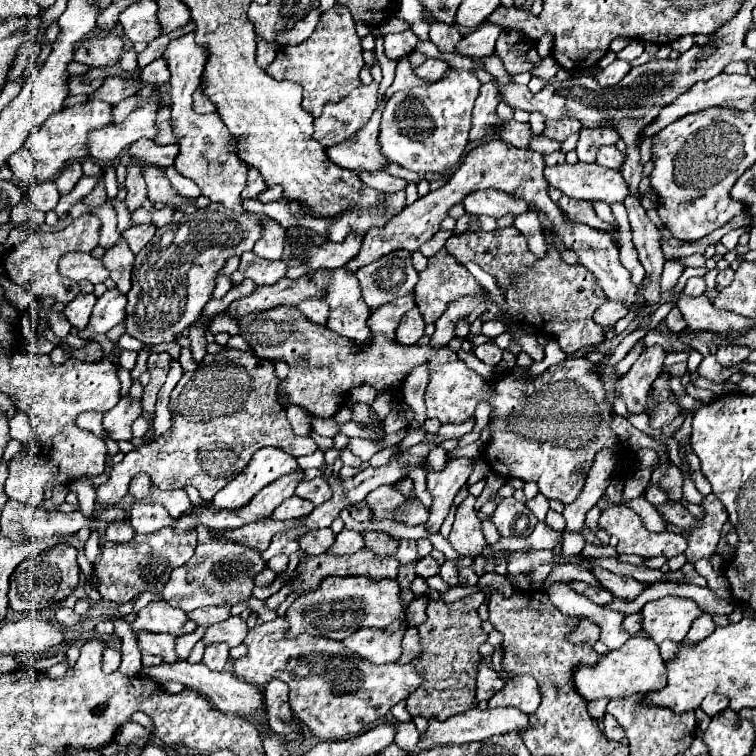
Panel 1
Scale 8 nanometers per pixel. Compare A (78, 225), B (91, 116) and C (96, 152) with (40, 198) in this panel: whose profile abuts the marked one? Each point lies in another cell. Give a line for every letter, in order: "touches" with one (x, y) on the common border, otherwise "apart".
A: apart
B: touches (41, 182)
C: apart

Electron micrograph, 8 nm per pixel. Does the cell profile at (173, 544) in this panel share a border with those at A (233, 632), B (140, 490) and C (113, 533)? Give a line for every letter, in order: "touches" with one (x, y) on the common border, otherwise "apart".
A: apart
B: apart
C: touches (121, 541)

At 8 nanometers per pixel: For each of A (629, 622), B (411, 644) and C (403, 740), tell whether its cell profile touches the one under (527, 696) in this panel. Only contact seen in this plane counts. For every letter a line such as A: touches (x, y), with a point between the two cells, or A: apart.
A: apart
B: apart
C: apart

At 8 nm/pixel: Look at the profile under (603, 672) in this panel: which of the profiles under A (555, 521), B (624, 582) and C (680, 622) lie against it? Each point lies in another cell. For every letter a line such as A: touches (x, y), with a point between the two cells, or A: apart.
A: apart
B: apart
C: touches (650, 638)

